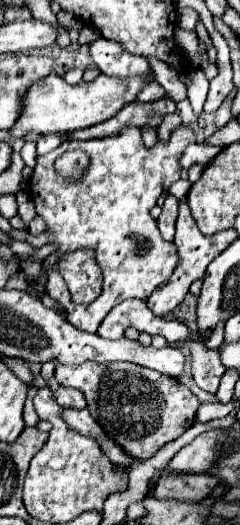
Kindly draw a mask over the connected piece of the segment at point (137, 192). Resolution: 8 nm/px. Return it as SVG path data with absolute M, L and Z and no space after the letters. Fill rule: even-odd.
M192 124L188 126L180 126L176 130L170 132L168 142L158 140L156 146L146 148L142 138L140 138L140 128L126 128L124 132L120 132L120 136L114 138L100 138L100 140L84 140L84 142L62 142L58 148L54 148L50 154L38 156L36 168L32 178L28 180L28 188L32 194L32 200L36 204L36 212L38 216L46 222L46 234L50 238L50 244L56 244L56 250L42 262L42 266L48 272L48 284L46 284L46 292L50 298L58 300L62 304L62 308L68 314L68 322L72 326L76 326L78 330L84 332L96 332L100 322L104 320L104 316L122 300L128 298L148 298L152 294L152 290L160 284L164 284L172 270L176 268L178 256L176 256L176 246L172 242L166 242L158 228L156 228L156 220L150 216L150 208L156 206L156 200L168 192L170 184L180 180L180 156L184 152L186 146L196 142L196 134L192 130ZM66 150L84 150L90 158L90 164L86 168L86 172L82 174L82 178L78 180L70 180L64 178L60 174L56 174L54 170L54 160L58 156L62 156ZM82 248L92 248L96 252L96 262L102 268L104 274L104 286L102 286L102 294L90 302L90 304L74 304L70 300L70 292L62 280L62 274L58 272L58 262L62 258L62 254L68 252L76 252Z

